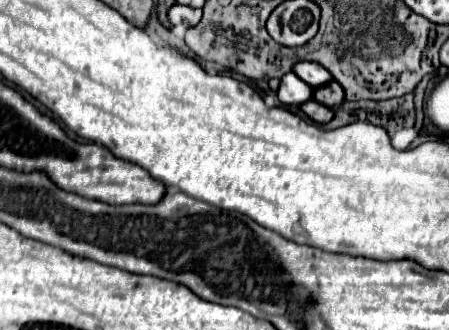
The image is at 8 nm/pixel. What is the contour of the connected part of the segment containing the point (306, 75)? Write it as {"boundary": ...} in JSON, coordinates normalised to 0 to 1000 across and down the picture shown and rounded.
{"boundary":[[[686,185],[664,191],[664,197],[655,203],[655,221],[668,227],[668,239],[677,239],[677,245],[682,245],[686,258],[695,258],[695,264],[717,264],[717,258],[744,245],[739,227],[735,227],[722,203],[713,203],[713,197],[704,197],[704,191],[686,191]]]}

